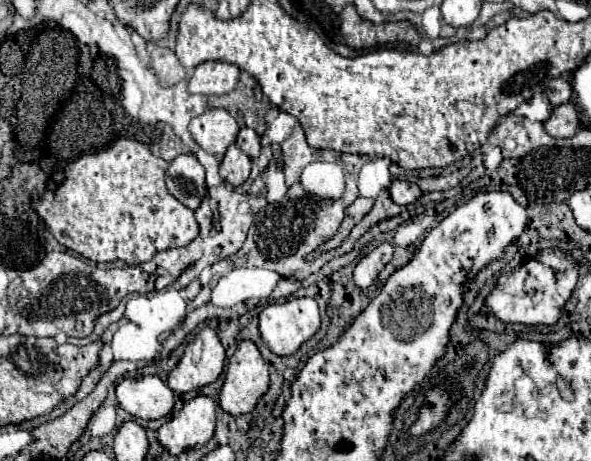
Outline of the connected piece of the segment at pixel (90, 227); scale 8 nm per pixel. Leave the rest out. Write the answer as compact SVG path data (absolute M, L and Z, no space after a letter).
M119 139L113 147L91 155L83 155L81 159L69 163L63 171L55 173L47 183L45 195L33 201L33 209L39 213L51 235L61 245L73 249L85 259L121 259L127 265L139 265L143 261L149 261L157 251L183 247L199 235L199 223L193 211L179 203L165 187L167 167L167 161L155 157L147 145L135 139Z

